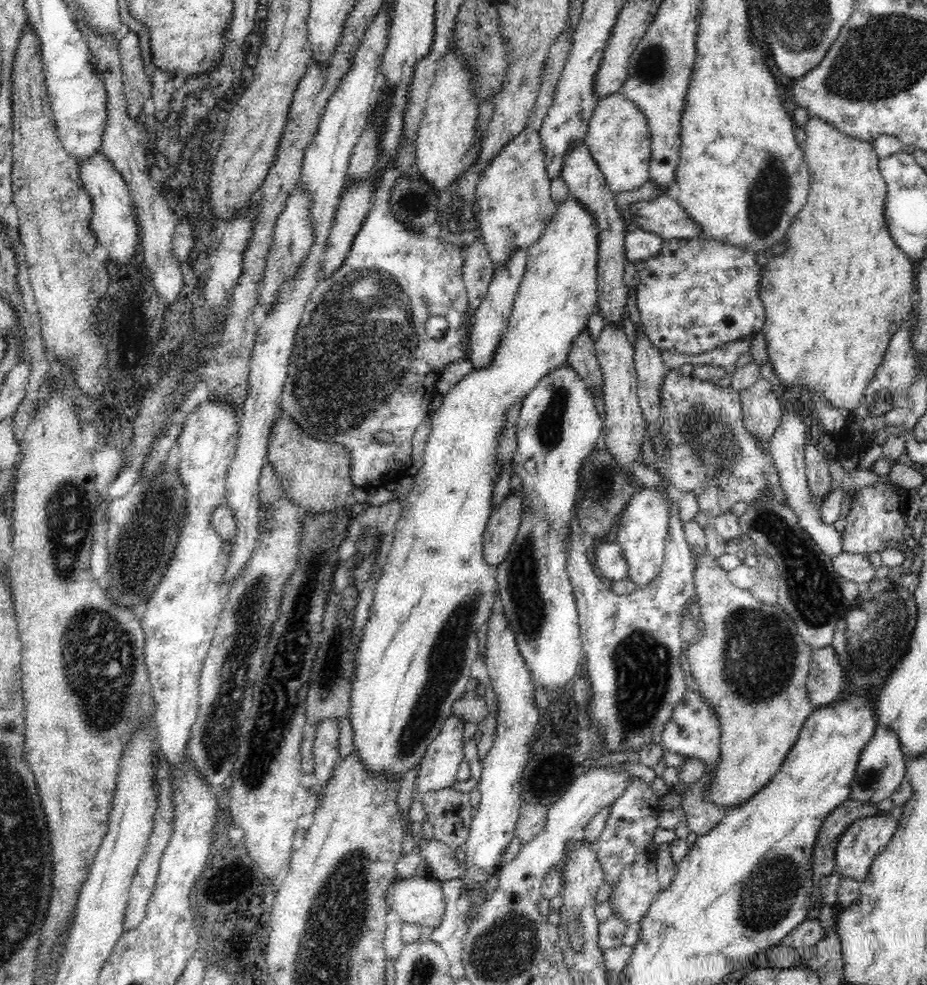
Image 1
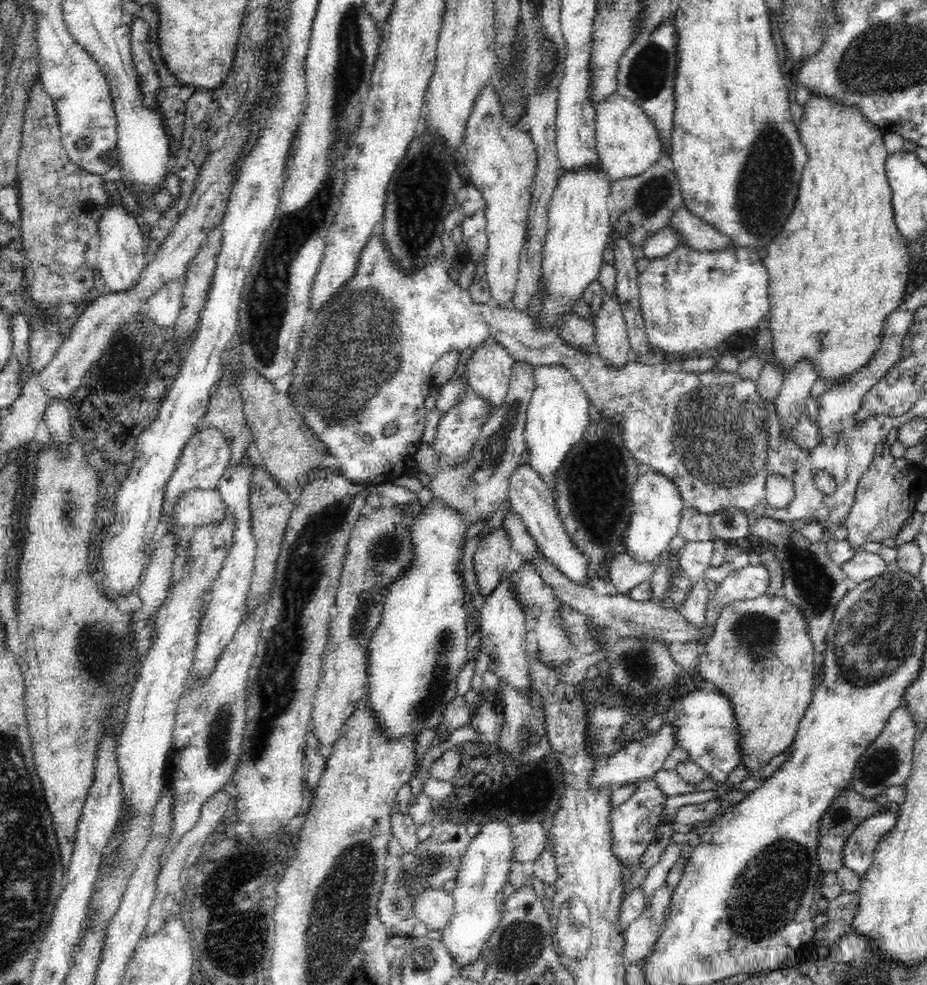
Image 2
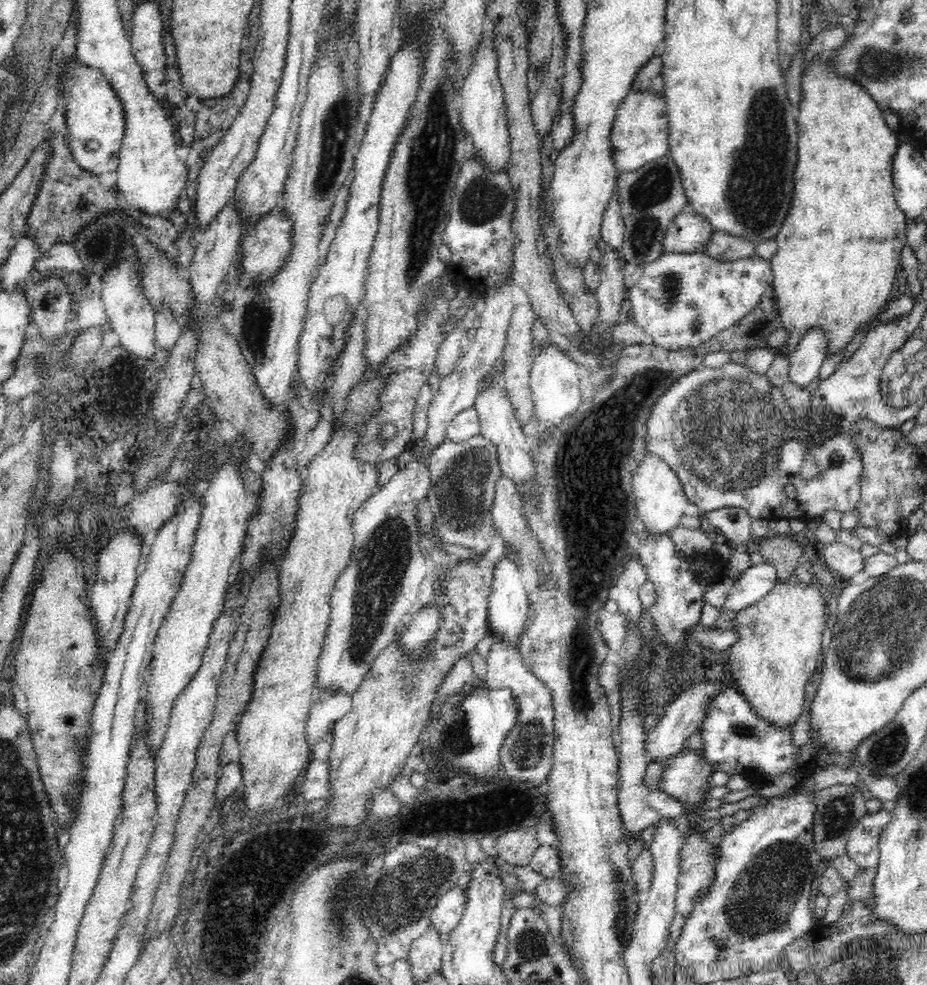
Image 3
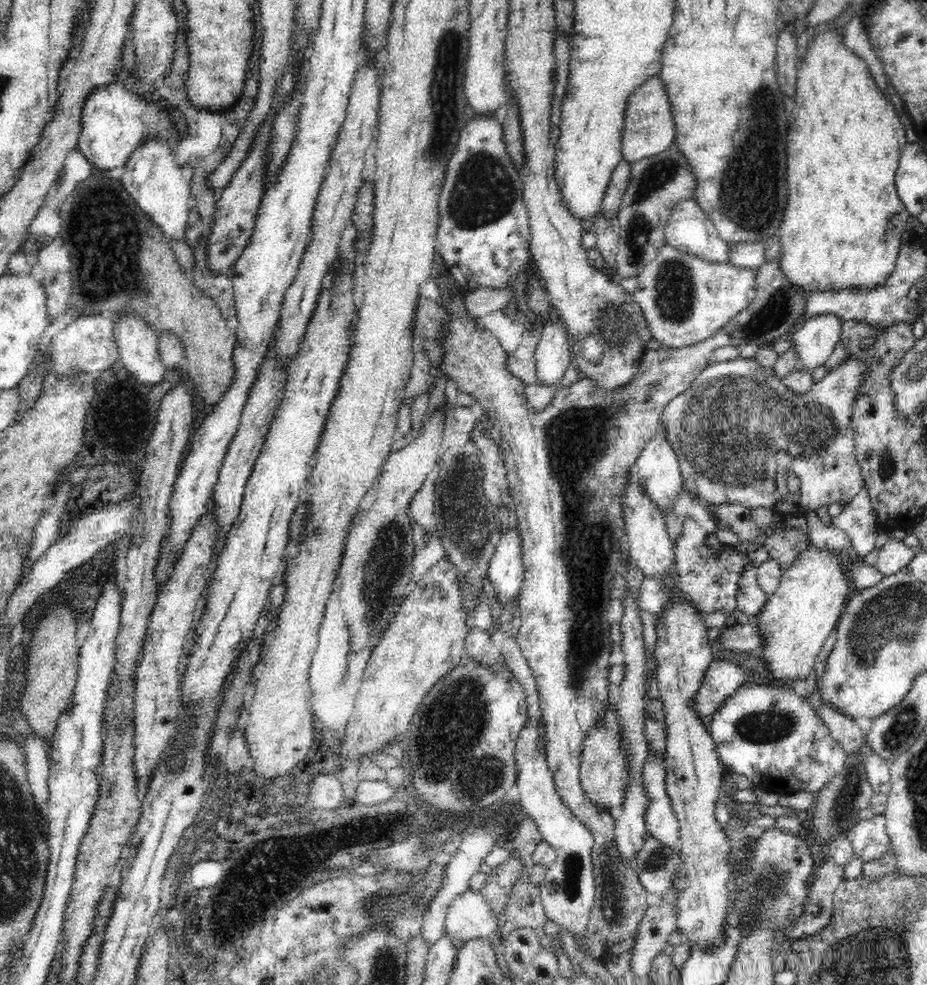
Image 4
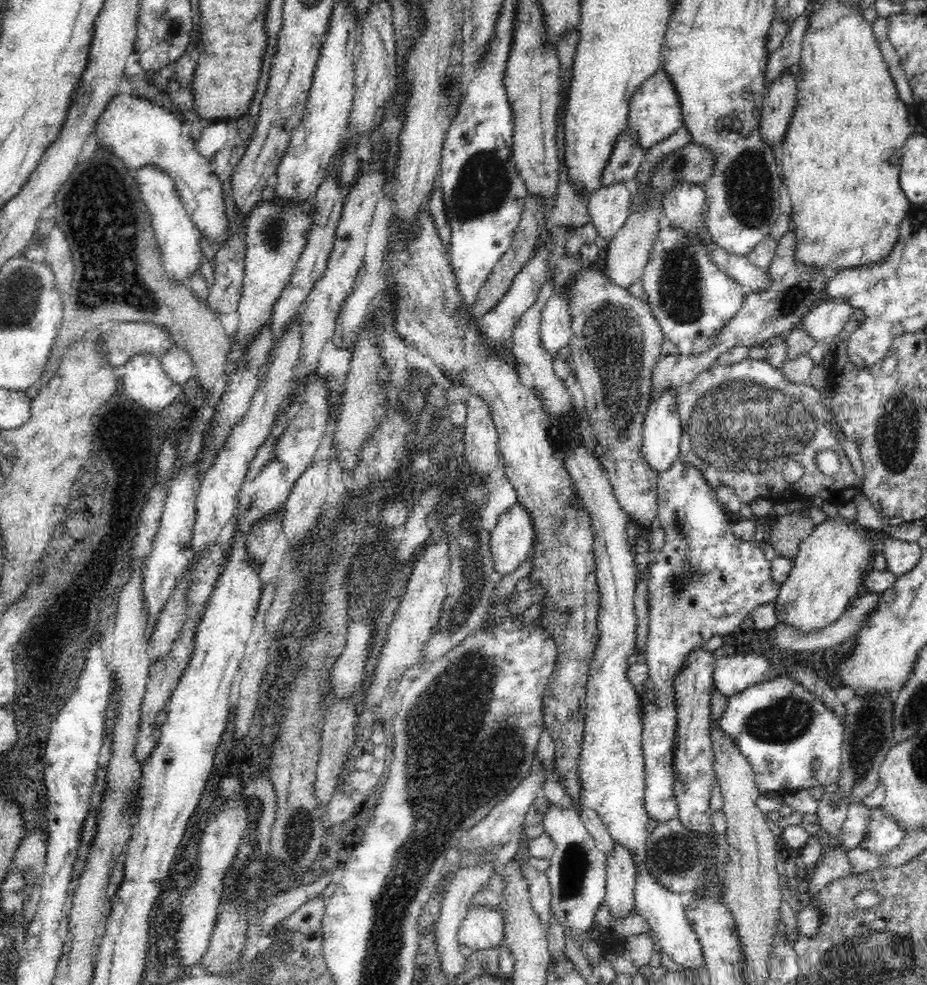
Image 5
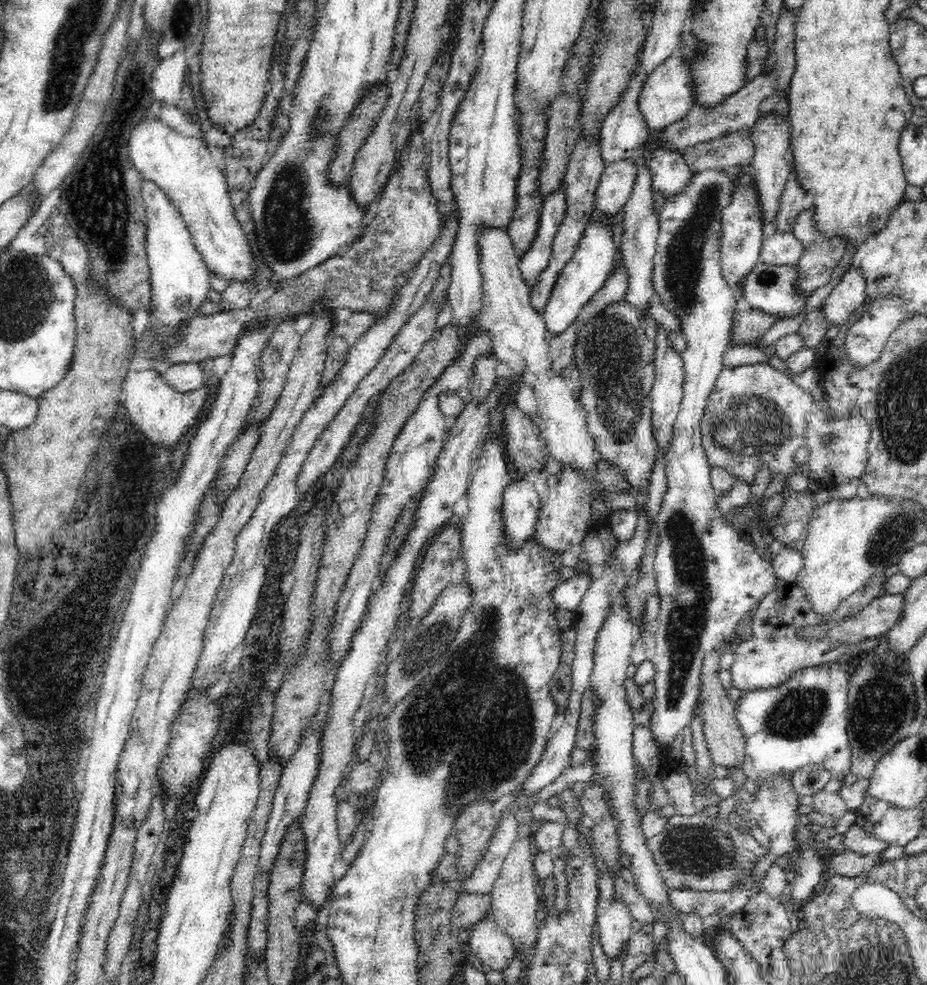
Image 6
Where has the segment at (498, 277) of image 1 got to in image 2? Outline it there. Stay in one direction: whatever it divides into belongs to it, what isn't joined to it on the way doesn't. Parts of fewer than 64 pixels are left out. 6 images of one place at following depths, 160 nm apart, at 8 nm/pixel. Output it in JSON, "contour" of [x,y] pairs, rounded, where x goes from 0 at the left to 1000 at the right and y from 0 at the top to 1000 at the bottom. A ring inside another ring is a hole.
{"contour":[[[526,342],[523,346],[520,346],[520,349],[512,353],[511,358],[508,359],[508,363],[503,368],[502,382],[505,384],[506,392],[518,403],[522,403],[529,409],[531,419],[533,415],[536,415],[544,408],[556,368],[557,365],[550,359],[546,358],[546,352],[542,352],[531,342]]]}

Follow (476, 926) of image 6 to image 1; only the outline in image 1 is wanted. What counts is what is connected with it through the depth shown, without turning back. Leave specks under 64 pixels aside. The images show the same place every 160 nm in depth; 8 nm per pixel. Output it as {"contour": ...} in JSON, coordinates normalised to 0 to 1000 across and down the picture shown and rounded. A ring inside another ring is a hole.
{"contour":[[[457,890],[429,891],[421,899],[416,913],[422,914],[421,925],[431,930],[435,937],[450,938],[455,942],[472,941],[481,922],[479,909],[477,908],[476,894]]]}

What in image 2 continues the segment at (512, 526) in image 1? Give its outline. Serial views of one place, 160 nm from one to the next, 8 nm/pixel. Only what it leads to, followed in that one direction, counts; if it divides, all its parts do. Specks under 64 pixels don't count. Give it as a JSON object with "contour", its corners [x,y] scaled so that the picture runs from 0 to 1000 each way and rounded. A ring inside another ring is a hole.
{"contour":[[[542,534],[518,547],[511,564],[511,579],[515,583],[515,595],[522,607],[542,589],[546,569],[552,559],[550,545]]]}

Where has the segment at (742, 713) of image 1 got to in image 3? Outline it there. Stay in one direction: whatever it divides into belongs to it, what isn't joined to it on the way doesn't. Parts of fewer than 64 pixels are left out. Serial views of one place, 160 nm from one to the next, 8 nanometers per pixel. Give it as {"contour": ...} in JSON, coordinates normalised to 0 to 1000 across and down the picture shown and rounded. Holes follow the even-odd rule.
{"contour":[[[853,585],[848,591],[838,591],[834,598],[818,611],[813,611],[809,615],[797,619],[794,623],[794,627],[791,629],[792,636],[790,638],[795,644],[795,651],[782,662],[783,663],[783,674],[785,674],[785,680],[787,680],[787,688],[790,692],[794,692],[794,698],[800,704],[800,707],[808,713],[809,720],[816,723],[818,728],[824,730],[828,736],[837,738],[839,740],[846,740],[847,738],[854,738],[860,731],[862,731],[863,725],[867,720],[867,703],[869,703],[869,694],[872,694],[872,688],[877,685],[880,680],[880,669],[885,664],[885,654],[887,654],[887,642],[892,638],[892,622],[891,622],[891,611],[889,611],[888,605],[883,600],[883,591],[878,594],[865,593],[861,591],[857,585]]]}

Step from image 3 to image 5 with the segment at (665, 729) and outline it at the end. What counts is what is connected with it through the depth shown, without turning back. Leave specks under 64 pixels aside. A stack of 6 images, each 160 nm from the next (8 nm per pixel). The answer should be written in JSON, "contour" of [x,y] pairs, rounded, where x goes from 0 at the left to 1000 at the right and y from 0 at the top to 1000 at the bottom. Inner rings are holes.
{"contour":[[[773,664],[770,677],[770,698],[777,705],[789,708],[805,701],[808,696],[828,690],[833,686],[828,669],[824,665]]]}

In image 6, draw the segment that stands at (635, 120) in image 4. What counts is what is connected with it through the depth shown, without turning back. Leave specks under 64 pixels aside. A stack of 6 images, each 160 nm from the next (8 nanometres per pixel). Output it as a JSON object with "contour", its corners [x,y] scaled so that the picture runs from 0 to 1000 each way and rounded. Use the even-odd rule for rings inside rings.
{"contour":[[[732,52],[723,55],[714,65],[698,75],[688,98],[688,108],[697,121],[700,134],[710,134],[740,118],[740,115],[746,110],[748,104],[745,71]]]}

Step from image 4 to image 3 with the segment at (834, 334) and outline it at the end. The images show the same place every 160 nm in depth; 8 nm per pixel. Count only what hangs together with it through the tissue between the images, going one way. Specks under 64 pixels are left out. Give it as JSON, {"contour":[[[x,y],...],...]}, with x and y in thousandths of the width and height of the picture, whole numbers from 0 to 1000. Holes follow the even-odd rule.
{"contour":[[[874,333],[865,339],[861,351],[851,363],[851,388],[863,394],[872,394],[880,383],[892,361],[892,341],[886,333]]]}

